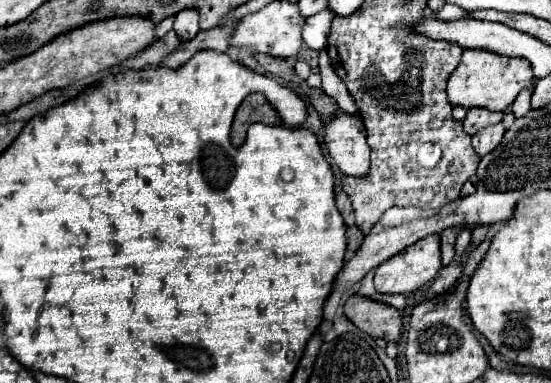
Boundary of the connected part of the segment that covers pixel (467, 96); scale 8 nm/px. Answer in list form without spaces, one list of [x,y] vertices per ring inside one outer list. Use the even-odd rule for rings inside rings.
[[[466,49],[456,71],[448,79],[448,101],[452,107],[484,107],[490,111],[504,111],[512,105],[516,95],[534,81],[528,61],[510,59],[482,49]]]

